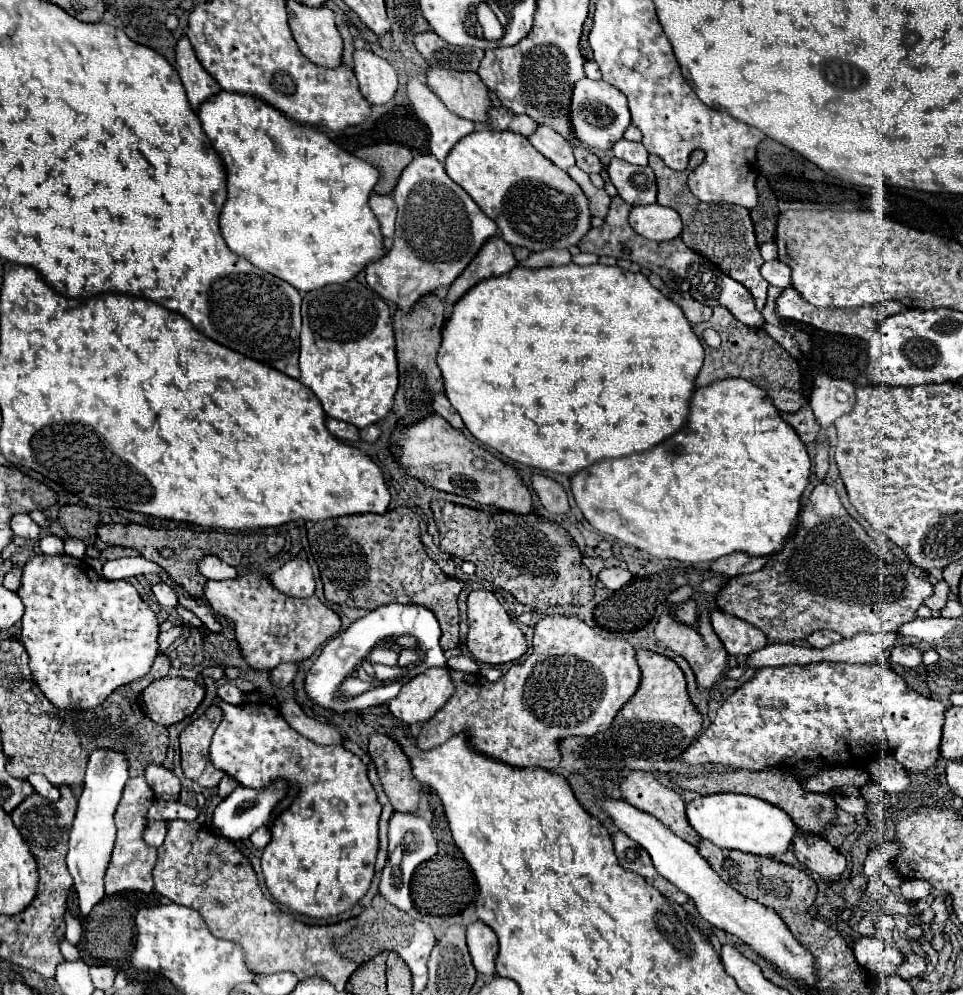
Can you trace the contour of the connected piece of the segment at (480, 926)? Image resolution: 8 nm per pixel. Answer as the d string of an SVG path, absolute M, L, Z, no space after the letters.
M481 920L467 926L467 946L473 958L473 964L479 974L493 974L495 972L495 958L499 952L497 934L491 926L483 924Z

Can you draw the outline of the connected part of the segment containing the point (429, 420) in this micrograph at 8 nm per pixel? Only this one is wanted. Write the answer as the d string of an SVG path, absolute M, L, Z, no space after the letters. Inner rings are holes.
M431 414L425 420L407 426L403 430L393 430L391 442L399 444L399 466L405 474L415 480L433 486L443 492L471 498L479 504L495 506L513 514L533 512L533 498L529 488L523 484L517 470L471 442L463 432L455 430L439 414ZM475 460L483 460L483 468L475 466Z

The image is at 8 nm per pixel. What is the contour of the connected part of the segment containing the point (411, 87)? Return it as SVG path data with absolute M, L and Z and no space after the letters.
M417 78L407 82L407 96L415 106L415 114L427 124L431 132L431 138L429 138L431 154L439 162L445 162L449 150L463 136L471 134L475 130L475 124L471 120L459 118L457 114L449 112L445 104L431 92L431 88L419 82Z

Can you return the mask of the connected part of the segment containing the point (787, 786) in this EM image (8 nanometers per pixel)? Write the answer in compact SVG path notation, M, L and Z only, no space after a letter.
M767 768L761 772L751 772L751 770L731 770L731 772L711 772L711 774L701 774L695 778L687 778L687 776L679 776L679 774L671 774L671 780L687 790L699 792L699 794L719 794L719 792L735 792L735 794L747 794L747 796L755 796L761 798L765 802L771 802L775 806L781 806L797 824L797 828L801 828L803 832L813 832L823 836L825 830L837 820L837 806L835 800L829 794L813 794L801 788L799 780L789 774L783 772L779 768Z

